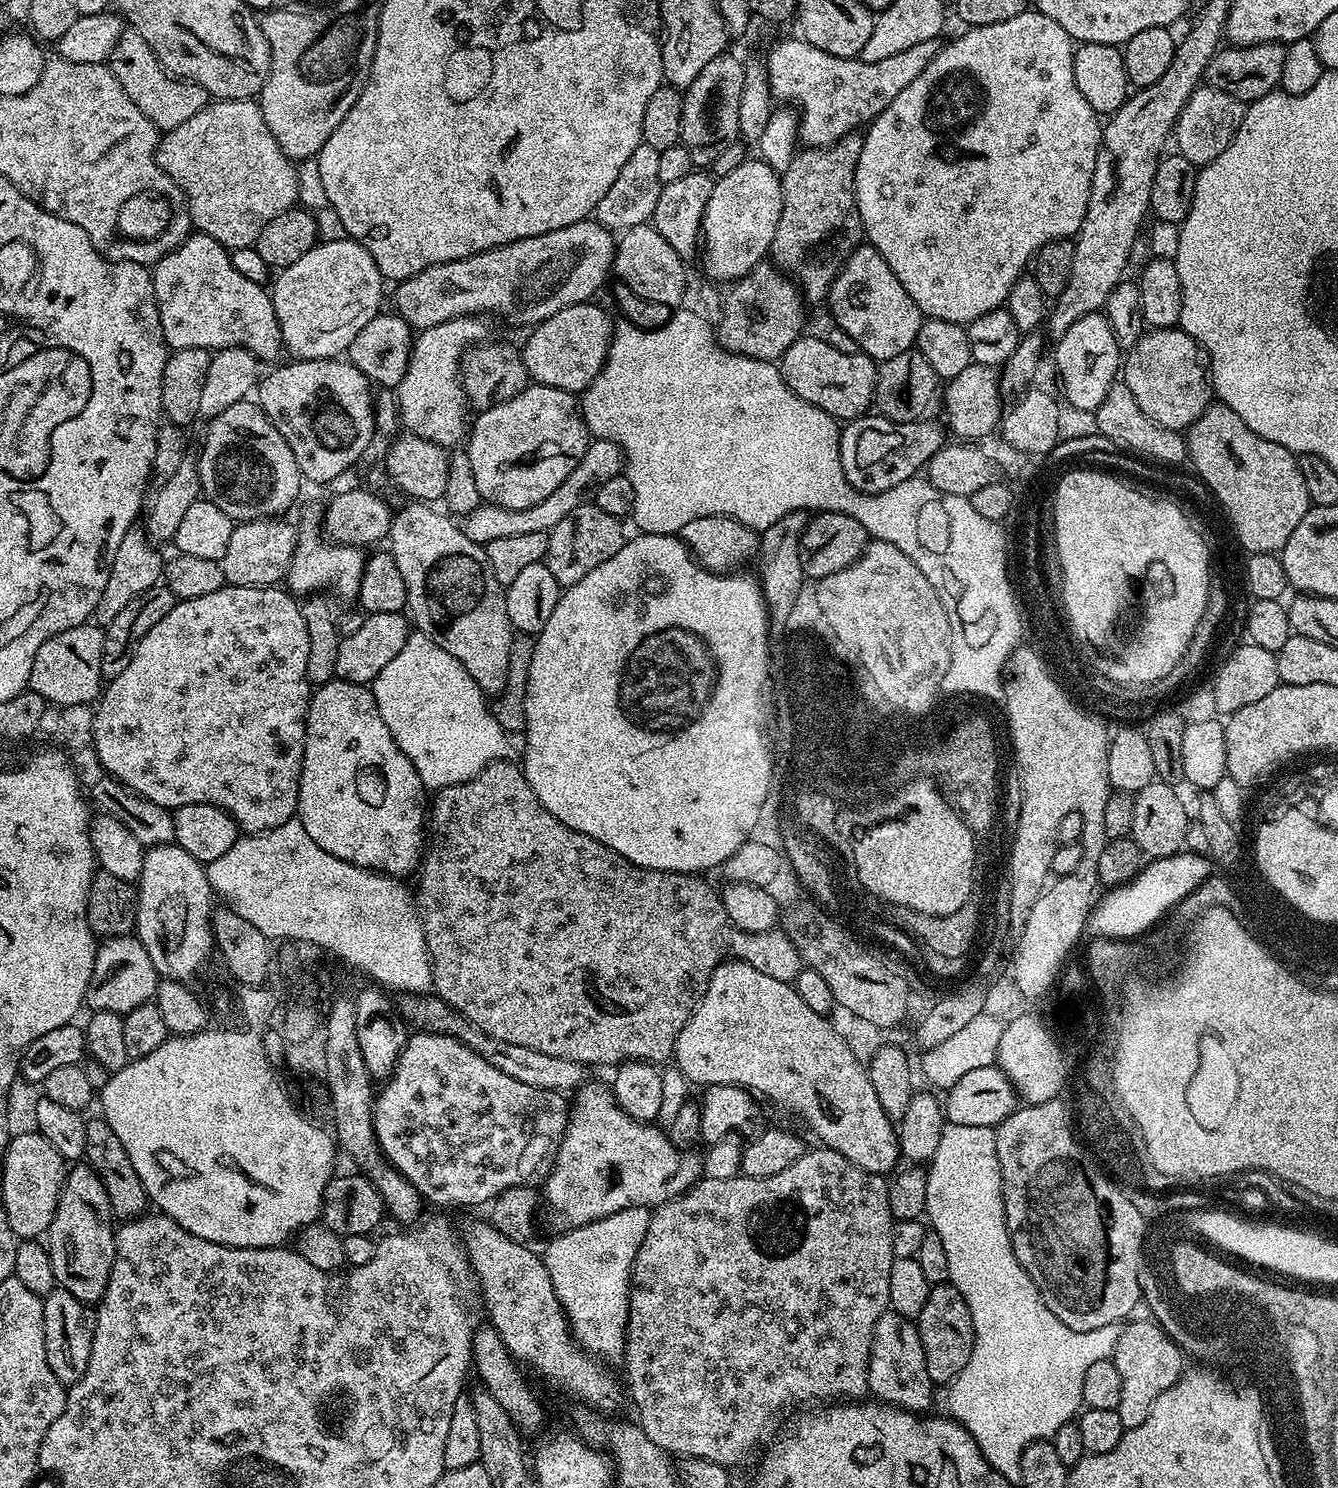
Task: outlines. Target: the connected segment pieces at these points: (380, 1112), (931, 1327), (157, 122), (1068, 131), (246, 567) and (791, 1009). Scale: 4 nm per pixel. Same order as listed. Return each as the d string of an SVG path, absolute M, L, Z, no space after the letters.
M420 1030L415 1034L407 1037L400 1057L386 1077L384 1085L388 1085L375 1093L372 1105L373 1130L388 1163L417 1188L429 1205L487 1205L502 1190L543 1181L568 1125L570 1104L565 1093L538 1090L517 1082L510 1074L502 1074L498 1066L490 1066L470 1046L442 1032Z
M950 1282L931 1285L926 1306L922 1306L922 1314L916 1317L914 1323L920 1335L922 1354L926 1354L926 1374L930 1374L933 1385L951 1385L966 1362L970 1362L976 1341L974 1322L962 1294L958 1294L958 1290Z
M125 31L112 48L106 63L112 69L114 78L118 78L118 86L126 90L130 102L134 102L134 106L138 106L138 110L142 110L142 114L146 114L146 118L150 118L152 125L161 133L182 126L182 122L194 118L194 114L198 114L210 103L205 88L168 73L158 62L154 50L150 50L150 46L146 46L144 39L134 31Z
M1025 10L1001 24L978 24L964 31L968 32L945 43L934 62L930 62L930 66L926 66L926 70L922 70L922 74L918 74L918 78L914 78L914 82L910 82L910 86L867 125L856 167L856 205L867 243L886 258L886 266L894 270L894 278L898 278L906 294L914 298L920 313L934 320L967 326L974 318L993 312L1007 301L1016 279L1025 275L1027 268L1024 267L1033 263L1036 251L1046 246L1046 242L1075 237L1090 202L1094 166L1100 153L1102 120L1090 102L1082 98L1082 90L1078 90L1074 82L1074 41L1054 18Z
M288 518L246 520L233 527L230 546L226 546L226 554L220 561L228 584L266 588L279 585L287 577L296 549L297 525L284 519Z
M728 958L716 967L708 989L701 992L696 1001L692 1017L676 1035L674 1067L685 1076L689 1085L732 1084L785 1104L812 1127L823 1147L835 1148L838 1154L862 1170L888 1174L902 1160L896 1137L897 1125L882 1110L867 1067L862 1060L860 1064L851 1046L836 1033L830 1021L828 1016L814 1014L814 1010L798 998L791 983L770 978L744 960Z

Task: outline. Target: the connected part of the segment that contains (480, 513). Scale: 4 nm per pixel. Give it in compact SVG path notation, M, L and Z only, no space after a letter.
M593 439L589 443L586 454L570 474L566 474L566 482L550 494L550 498L542 498L538 506L526 506L526 510L510 510L509 508L499 508L497 504L487 502L481 503L480 507L469 512L466 523L463 525L466 533L476 544L489 544L494 542L494 538L511 538L517 534L538 534L539 532L549 533L570 510L577 508L579 504L585 503L589 499L590 493L597 484L606 482L606 478L614 478L625 471L626 461L624 452L618 444L609 440Z

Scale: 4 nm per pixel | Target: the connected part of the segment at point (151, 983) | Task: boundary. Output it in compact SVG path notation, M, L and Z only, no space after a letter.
M135 935L131 936L110 936L107 937L97 947L96 957L94 958L94 970L90 974L90 982L88 983L88 994L86 1004L89 1009L96 1010L101 1006L107 1005L112 1010L127 1010L129 1008L137 1008L145 999L144 996L149 995L150 990L155 989L157 980L156 967L150 962L150 958L146 954L146 950L142 946L142 942Z

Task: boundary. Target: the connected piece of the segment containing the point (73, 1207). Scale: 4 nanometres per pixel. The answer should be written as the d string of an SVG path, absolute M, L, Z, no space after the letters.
M86 1162L73 1163L64 1174L64 1185L60 1191L58 1206L54 1210L54 1218L46 1233L46 1247L50 1266L54 1266L57 1285L89 1306L95 1305L106 1294L110 1270L114 1266L116 1234L114 1224L111 1224L113 1220L112 1207L106 1194L106 1186L102 1186L102 1178L98 1178L98 1174L94 1174L94 1170Z

